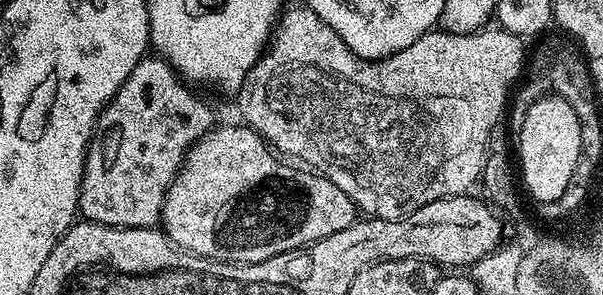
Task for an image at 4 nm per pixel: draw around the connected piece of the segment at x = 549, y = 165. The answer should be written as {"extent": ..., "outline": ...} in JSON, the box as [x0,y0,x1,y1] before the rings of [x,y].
{"extent":[515,95,581,203],"outline":[[[546,95],[531,103],[524,118],[519,121],[521,134],[515,137],[515,153],[521,156],[519,177],[525,180],[525,189],[537,200],[548,203],[559,199],[567,188],[581,152],[581,124],[575,107],[565,96]]]}

